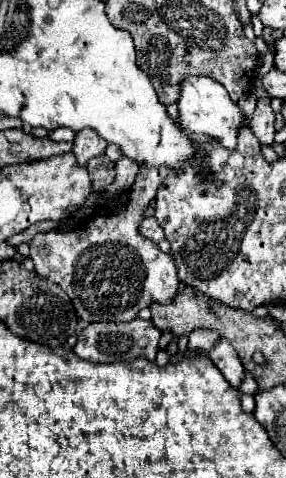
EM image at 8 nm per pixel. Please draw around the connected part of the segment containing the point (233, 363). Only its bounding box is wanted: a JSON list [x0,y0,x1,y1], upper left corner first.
[207,338,245,388]

